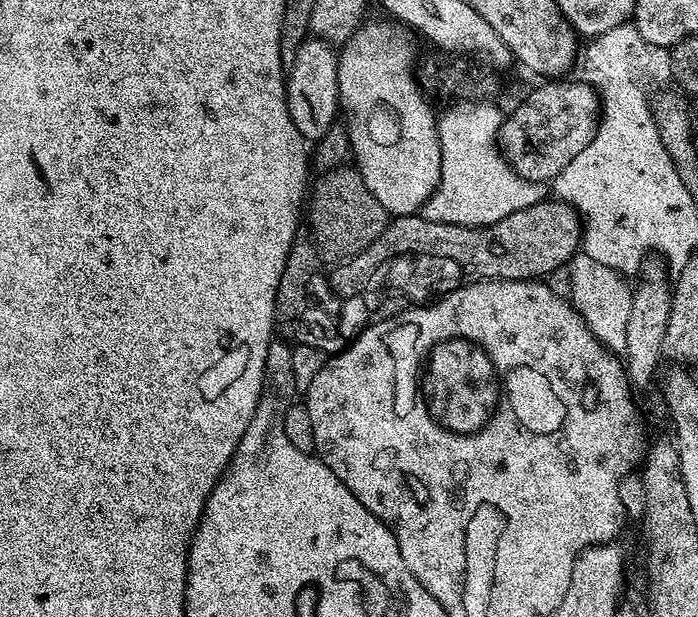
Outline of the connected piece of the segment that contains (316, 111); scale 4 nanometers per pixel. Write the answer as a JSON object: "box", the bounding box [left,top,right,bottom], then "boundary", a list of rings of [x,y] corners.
{"box":[286,38,340,142],"boundary":[[[309,38],[300,45],[294,62],[286,72],[288,113],[305,141],[319,142],[337,121],[340,91],[338,90],[338,56],[333,45],[319,38]]]}

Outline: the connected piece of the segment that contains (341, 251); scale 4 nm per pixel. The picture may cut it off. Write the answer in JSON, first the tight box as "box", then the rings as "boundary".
{"box":[306,166,390,262],"boundary":[[[337,166],[323,175],[317,184],[315,181],[311,185],[306,220],[312,223],[310,239],[321,261],[341,262],[361,253],[370,242],[374,242],[388,227],[390,213],[384,209],[382,202],[378,202],[378,198],[374,198],[374,194],[370,194],[355,167]]]}

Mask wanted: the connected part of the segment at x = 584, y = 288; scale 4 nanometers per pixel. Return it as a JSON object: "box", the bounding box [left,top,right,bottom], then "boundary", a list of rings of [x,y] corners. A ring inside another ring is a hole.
{"box":[568,252,632,353],"boundary":[[[578,252],[568,264],[570,270],[570,302],[579,312],[592,335],[610,352],[623,353],[626,346],[626,327],[632,309],[632,288],[622,274],[592,260],[583,252]]]}

